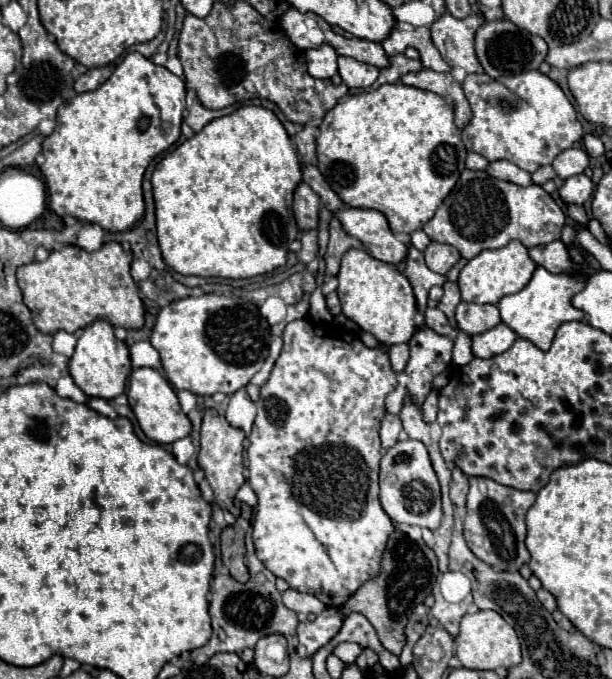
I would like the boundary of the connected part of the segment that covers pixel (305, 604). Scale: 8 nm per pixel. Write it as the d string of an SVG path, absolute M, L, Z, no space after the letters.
M286 590L282 594L282 602L286 608L290 608L294 612L302 612L302 614L318 614L324 610L324 604L316 596L296 592L296 590Z

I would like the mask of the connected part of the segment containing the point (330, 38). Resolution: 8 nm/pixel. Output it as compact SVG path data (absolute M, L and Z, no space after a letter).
M314 16L318 26L322 28L324 32L324 42L334 46L334 50L342 56L350 56L350 58L356 58L360 62L366 62L366 64L372 64L376 66L378 70L382 68L388 68L390 66L390 58L388 54L384 52L384 48L380 44L374 44L370 40L358 40L358 38L344 38L344 36L338 36L332 32L332 28L328 26L326 20L322 20L320 16Z

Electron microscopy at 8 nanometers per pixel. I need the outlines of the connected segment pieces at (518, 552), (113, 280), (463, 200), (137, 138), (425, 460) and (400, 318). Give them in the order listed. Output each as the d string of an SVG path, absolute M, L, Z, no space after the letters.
M470 478L470 492L468 492L468 516L464 520L464 538L470 550L484 560L486 564L500 568L500 570L520 570L522 564L530 560L526 550L526 512L534 504L536 494L524 492L516 488L502 486L490 478Z
M106 242L94 252L64 246L52 250L44 262L30 262L18 268L18 286L22 288L24 304L30 308L36 328L44 334L54 334L52 348L56 352L70 358L76 348L76 330L84 329L98 318L108 320L112 326L142 328L144 304L138 284L130 276L130 264L132 252L124 252L118 242Z
M464 170L434 218L422 230L430 240L450 244L458 248L462 258L470 260L482 250L502 248L510 240L520 240L526 248L560 240L564 222L564 210L548 192L542 190L542 186L518 186L512 182L496 180L482 170Z
M130 52L126 54L126 58L114 68L112 76L94 92L84 92L78 94L76 98L72 98L68 104L62 104L58 108L58 116L56 116L56 130L44 138L42 142L42 154L44 154L44 164L40 166L42 174L46 180L47 197L50 200L50 208L58 214L58 216L74 216L78 220L90 222L90 224L98 224L102 230L108 232L124 232L130 230L142 216L144 216L144 198L142 198L142 176L144 170L148 168L148 164L162 152L166 152L178 138L180 138L180 124L182 124L182 116L186 109L186 84L182 78L178 78L176 74L172 74L170 70L166 70L164 66L156 66L150 58L142 56L140 52Z
M404 440L386 450L380 462L380 502L394 522L436 530L442 522L440 484L426 446L420 440Z
M352 248L344 254L338 272L338 296L342 314L356 322L364 332L376 336L388 346L408 342L416 332L416 296L406 276L392 264L374 260L364 248Z

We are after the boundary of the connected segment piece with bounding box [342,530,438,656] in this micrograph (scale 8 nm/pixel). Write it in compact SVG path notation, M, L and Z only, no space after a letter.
M396 530L390 536L388 544L386 544L386 552L382 556L382 572L374 580L368 580L362 588L358 588L358 592L342 606L342 614L348 616L352 612L360 612L362 616L366 616L370 620L370 624L374 626L374 630L376 630L382 646L388 652L400 656L402 648L406 646L404 628L408 624L408 618L410 618L412 610L416 608L416 604L422 604L426 600L426 596L430 596L430 592L432 592L434 584L436 584L436 578L438 578L438 558L436 558L436 554L426 544L416 544L406 534L402 534L402 532Z

